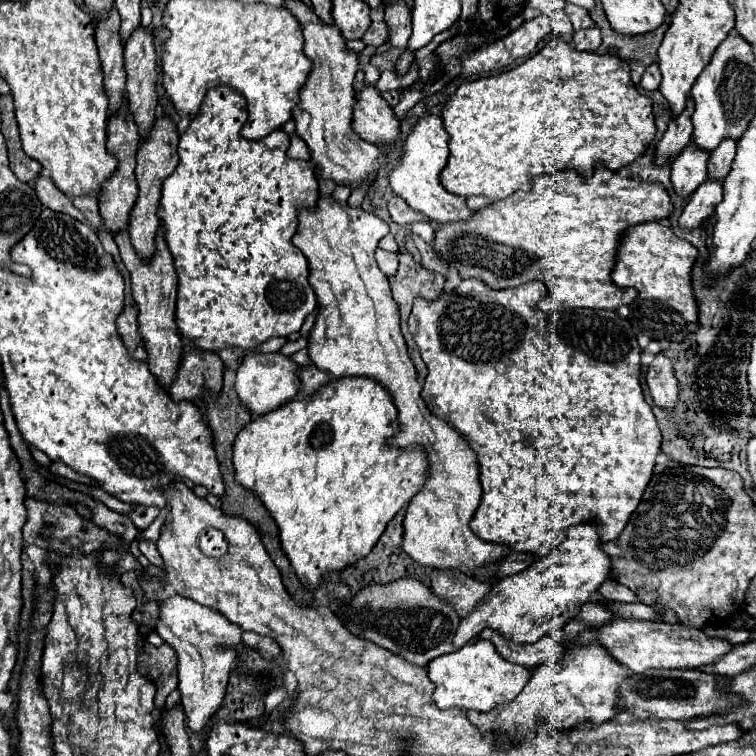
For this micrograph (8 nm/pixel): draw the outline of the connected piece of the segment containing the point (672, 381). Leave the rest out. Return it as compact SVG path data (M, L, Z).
M662 352L656 354L650 362L646 372L646 384L650 388L654 402L672 412L678 402L678 380L674 376L672 362Z

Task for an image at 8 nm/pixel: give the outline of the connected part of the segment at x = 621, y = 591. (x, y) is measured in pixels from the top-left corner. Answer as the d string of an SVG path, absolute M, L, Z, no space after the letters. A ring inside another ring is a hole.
M606 580L598 590L604 598L620 602L637 602L638 597L626 586L612 580Z

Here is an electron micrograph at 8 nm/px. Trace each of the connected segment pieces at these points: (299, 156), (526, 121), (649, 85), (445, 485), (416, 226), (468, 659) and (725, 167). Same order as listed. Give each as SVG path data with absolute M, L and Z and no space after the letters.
M296 134L292 136L292 144L288 148L288 154L296 160L310 160L310 150L308 150L306 142L302 138L298 138Z
M553 39L547 42L544 48L534 54L532 58L528 58L526 62L522 62L520 66L506 70L502 74L494 74L488 78L478 78L472 82L462 82L458 86L458 90L446 100L444 108L442 108L442 124L446 128L446 132L450 134L448 140L448 148L450 148L450 156L448 156L448 164L442 170L442 186L456 194L456 196L486 196L490 200L502 200L518 190L528 192L532 188L532 178L540 176L540 174L556 174L560 170L576 170L580 176L592 176L594 166L600 162L602 166L610 168L610 170L618 170L626 164L630 164L632 160L636 160L640 154L644 154L646 146L652 142L654 138L654 114L652 114L652 100L648 100L648 96L642 96L636 86L630 80L630 68L618 60L618 56L608 56L608 54L596 54L596 52L578 52L576 48L572 48L570 44L562 42L559 39Z
M650 64L648 68L646 68L646 72L644 72L644 76L642 76L642 80L640 80L640 86L644 88L644 90L658 90L658 86L660 86L660 70L658 70L658 64Z
M320 194L316 200L314 208L300 208L298 210L298 232L292 240L296 248L302 250L302 254L308 258L308 268L310 268L310 286L314 286L314 294L318 300L318 314L316 322L310 330L308 336L308 354L312 362L330 372L334 378L344 378L344 376L366 376L376 380L378 384L384 384L388 388L396 410L398 410L398 434L394 434L388 440L388 446L394 448L406 448L406 446L420 446L426 454L428 460L428 478L422 490L410 500L402 526L404 526L404 536L402 536L402 550L418 564L430 566L430 568L456 568L464 574L474 572L474 568L482 568L486 564L494 564L504 556L508 550L506 546L498 546L492 542L484 542L478 536L472 534L470 530L470 518L474 516L482 488L480 488L480 470L476 462L476 454L468 446L468 442L444 420L436 418L430 414L426 408L424 400L420 398L420 382L416 376L416 368L408 356L408 348L404 342L404 336L400 332L400 322L398 322L398 306L392 298L388 278L380 272L374 252L378 248L380 238L388 234L388 224L380 220L378 216L364 212L362 208L352 208L348 204L338 204L332 196Z
M414 222L410 226L412 226L412 232L418 234L420 238L424 238L428 244L434 242L434 228L432 228L430 222Z
M476 640L456 652L434 658L428 664L428 672L436 686L436 706L440 710L456 706L460 710L490 712L500 704L512 702L530 678L528 668L506 662L490 640Z
M726 138L722 144L710 154L708 158L708 178L712 180L724 180L730 172L730 164L736 154L736 142Z

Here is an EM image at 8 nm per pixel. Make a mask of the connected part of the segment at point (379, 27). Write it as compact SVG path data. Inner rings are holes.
M372 22L370 28L366 30L366 34L362 36L362 42L364 42L366 46L378 48L378 46L382 46L382 44L386 42L386 38L388 38L386 22Z

